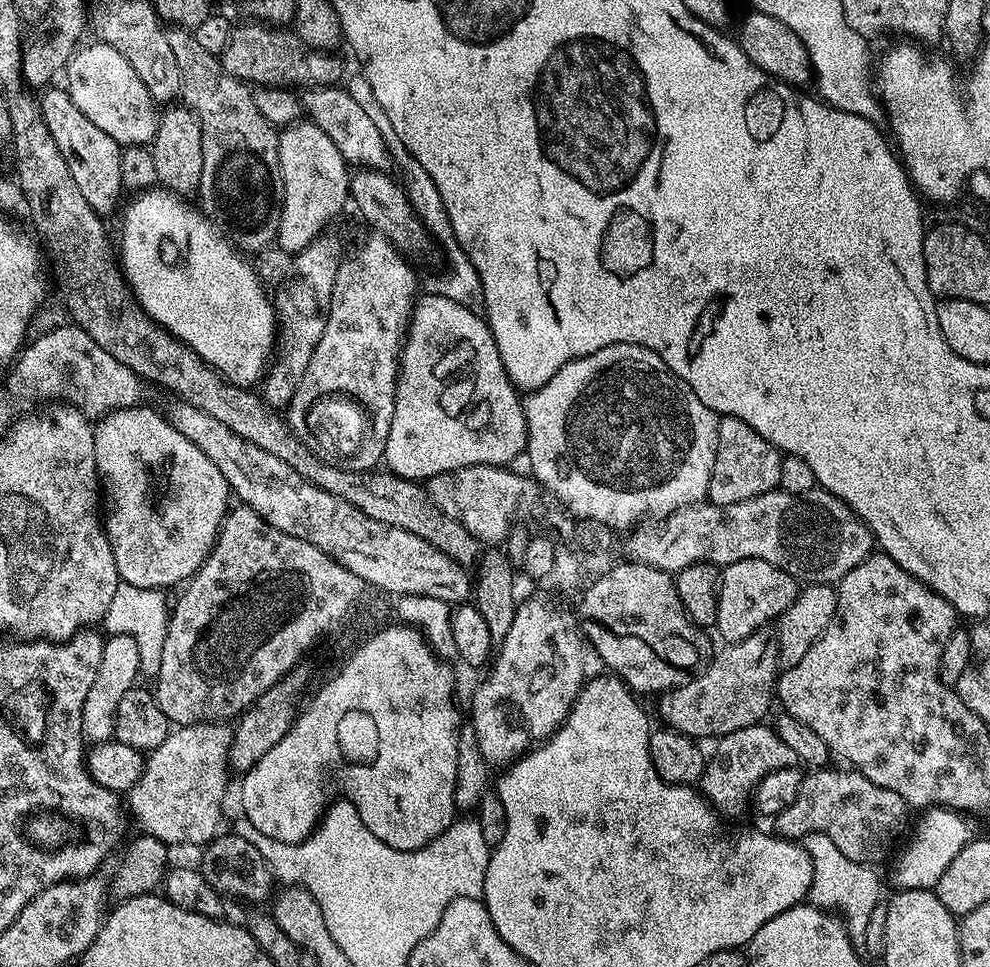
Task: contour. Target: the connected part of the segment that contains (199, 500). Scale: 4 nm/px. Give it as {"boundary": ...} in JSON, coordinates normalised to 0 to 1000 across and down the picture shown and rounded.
{"boundary":[[[146,420],[135,422],[120,422],[117,426],[111,426],[108,430],[100,431],[99,437],[95,443],[95,474],[97,475],[97,487],[101,490],[101,499],[103,502],[103,525],[107,533],[103,541],[105,549],[109,551],[109,559],[115,569],[115,581],[119,585],[119,594],[122,601],[131,603],[133,606],[156,608],[161,610],[170,610],[173,604],[185,605],[198,595],[199,589],[206,583],[206,578],[214,570],[218,555],[222,552],[222,541],[232,524],[232,506],[228,494],[224,494],[224,486],[192,457],[192,453],[187,453],[171,436],[169,429],[156,426]]]}

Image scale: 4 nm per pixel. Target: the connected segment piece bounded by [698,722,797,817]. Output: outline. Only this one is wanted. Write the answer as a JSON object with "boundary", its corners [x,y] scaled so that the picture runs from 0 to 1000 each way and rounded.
{"boundary":[[[769,747],[726,762],[722,766],[723,775],[714,783],[705,815],[711,826],[732,845],[749,843],[752,835],[755,831],[757,835],[764,815],[779,798],[799,794],[805,789],[802,776],[790,767],[783,752],[776,750],[775,753],[774,750]]]}

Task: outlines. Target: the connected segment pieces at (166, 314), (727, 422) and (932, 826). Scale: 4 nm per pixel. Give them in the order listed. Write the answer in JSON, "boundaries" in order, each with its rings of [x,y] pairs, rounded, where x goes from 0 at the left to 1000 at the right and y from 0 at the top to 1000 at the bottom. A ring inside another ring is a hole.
{"boundaries":[[[[159,192],[146,194],[132,206],[125,219],[121,252],[119,248],[119,272],[137,313],[156,334],[194,360],[227,392],[262,394],[269,384],[269,373],[276,367],[281,336],[276,311],[272,303],[267,303],[268,291],[263,289],[256,270],[187,204]]],[[[727,430],[725,457],[721,469],[721,486],[717,490],[714,516],[732,525],[758,515],[766,515],[775,509],[788,505],[788,478],[790,468],[783,463],[766,445],[754,441],[740,430]]],[[[942,834],[932,841],[933,844],[920,857],[915,872],[912,874],[913,882],[909,885],[909,890],[905,893],[905,899],[901,902],[902,919],[905,920],[927,920],[935,918],[944,919],[947,908],[952,908],[952,900],[964,891],[964,886],[968,884],[968,879],[976,875],[984,868],[982,852],[977,843],[967,840],[964,836],[952,836]]]]}

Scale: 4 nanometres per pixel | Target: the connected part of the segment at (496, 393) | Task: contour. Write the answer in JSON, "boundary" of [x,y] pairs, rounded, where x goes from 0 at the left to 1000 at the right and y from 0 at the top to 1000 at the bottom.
{"boundary":[[[425,305],[416,315],[416,327],[404,362],[398,432],[390,453],[387,479],[399,492],[421,498],[431,498],[435,492],[476,480],[516,481],[516,476],[532,464],[533,442],[526,406],[507,378],[492,330],[472,314],[431,305]]]}

